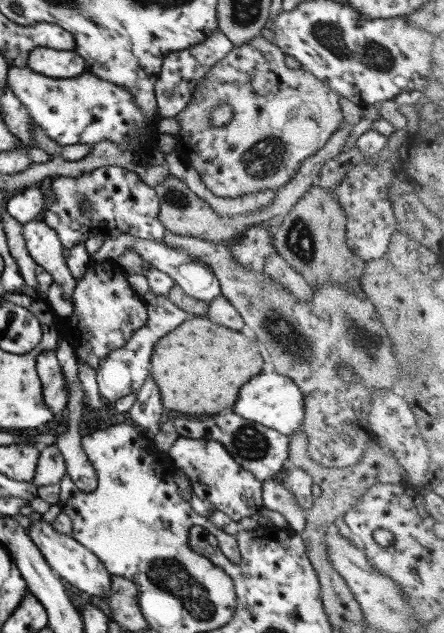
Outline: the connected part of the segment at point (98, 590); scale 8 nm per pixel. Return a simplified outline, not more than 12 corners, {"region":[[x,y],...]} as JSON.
{"region":[[42,519],[29,539],[61,579],[103,601],[111,575],[88,549]]}

